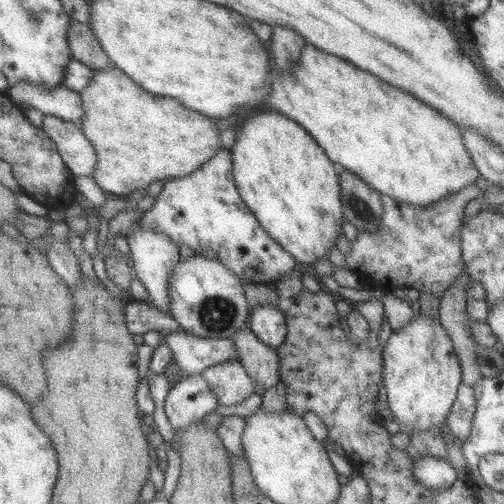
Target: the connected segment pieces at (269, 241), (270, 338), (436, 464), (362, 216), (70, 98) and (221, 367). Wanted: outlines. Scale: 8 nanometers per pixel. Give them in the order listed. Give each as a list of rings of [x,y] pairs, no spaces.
[[[219,149],[213,157],[207,159],[201,167],[189,175],[182,177],[171,177],[163,180],[160,193],[150,208],[142,212],[139,220],[136,220],[133,227],[161,231],[169,237],[178,247],[189,247],[193,252],[197,249],[204,253],[212,250],[221,262],[238,280],[243,283],[257,283],[272,287],[275,282],[288,276],[297,263],[291,254],[288,254],[273,238],[270,238],[247,205],[241,200],[235,183],[233,182],[232,162],[230,150]]]
[[[261,304],[250,310],[249,329],[265,346],[276,349],[285,338],[287,329],[284,319],[284,307]]]
[[[431,456],[412,461],[411,474],[417,483],[433,491],[443,490],[457,479],[457,474],[448,461]]]
[[[338,169],[343,216],[359,231],[377,231],[383,208],[381,195],[357,175]]]
[[[17,82],[9,87],[6,95],[16,104],[25,102],[43,115],[51,115],[65,122],[79,124],[83,115],[81,96],[63,84],[45,87],[45,85]]]
[[[237,360],[223,361],[203,370],[200,376],[217,399],[217,404],[231,406],[250,399],[255,392],[254,382]]]

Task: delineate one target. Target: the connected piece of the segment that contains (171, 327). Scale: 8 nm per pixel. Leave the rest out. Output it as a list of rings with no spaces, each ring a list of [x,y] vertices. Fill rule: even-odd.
[[[147,300],[142,302],[131,302],[124,306],[125,327],[131,334],[143,334],[144,332],[158,332],[164,335],[170,332],[179,332],[183,330],[175,320],[152,306]]]

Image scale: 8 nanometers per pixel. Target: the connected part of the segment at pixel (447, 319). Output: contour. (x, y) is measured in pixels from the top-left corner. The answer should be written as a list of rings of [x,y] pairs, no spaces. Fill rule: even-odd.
[[[463,269],[453,283],[443,291],[438,309],[438,321],[451,338],[451,345],[461,368],[461,383],[472,387],[483,377],[475,362],[475,343],[470,330],[471,320],[466,312],[466,289],[469,284],[469,276]]]

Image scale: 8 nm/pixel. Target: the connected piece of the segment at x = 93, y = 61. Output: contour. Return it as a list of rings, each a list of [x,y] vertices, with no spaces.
[[[70,19],[66,42],[71,56],[87,68],[93,70],[114,66],[107,54],[101,50],[87,24]]]

